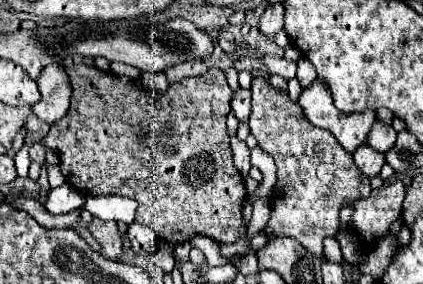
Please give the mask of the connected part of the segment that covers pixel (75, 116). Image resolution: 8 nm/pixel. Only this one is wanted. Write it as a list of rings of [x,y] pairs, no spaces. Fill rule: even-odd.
[[[93,65],[65,67],[71,83],[71,105],[63,119],[51,125],[43,137],[45,149],[59,155],[59,169],[67,183],[83,195],[111,195],[113,173],[119,175],[119,195],[139,203],[137,223],[151,227],[157,239],[171,245],[189,241],[195,235],[213,237],[219,243],[233,243],[245,235],[241,209],[247,197],[245,181],[233,165],[233,151],[225,127],[225,117],[231,111],[233,93],[221,69],[209,69],[201,77],[183,79],[171,85],[165,93],[155,93],[143,85],[135,85],[127,77],[105,73]],[[159,113],[171,113],[159,131]],[[135,181],[137,187],[127,185]]]

